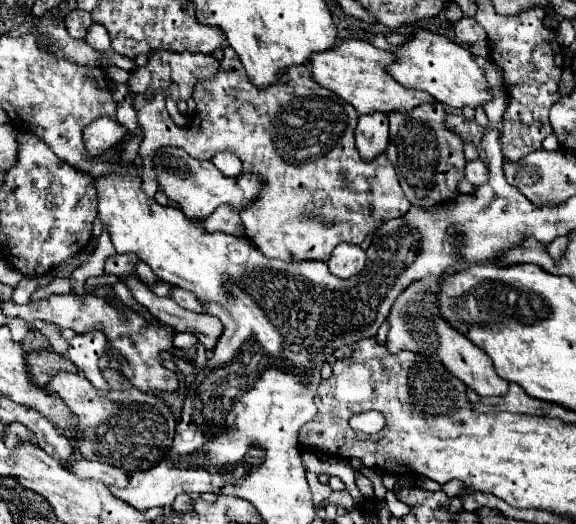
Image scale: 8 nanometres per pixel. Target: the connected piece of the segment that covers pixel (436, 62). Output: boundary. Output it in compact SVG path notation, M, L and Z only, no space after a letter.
M414 29L410 37L396 45L394 63L388 65L388 73L404 87L420 89L430 93L436 101L450 105L450 107L464 107L464 105L484 105L490 99L488 83L484 79L484 71L472 59L468 47L462 47L440 33L432 33L430 29Z

